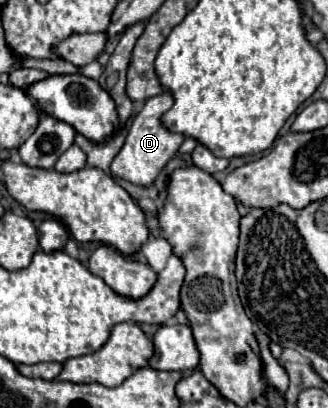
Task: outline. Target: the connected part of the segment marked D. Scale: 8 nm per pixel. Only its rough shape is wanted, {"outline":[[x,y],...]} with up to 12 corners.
{"outline":[[169,92],[135,116],[111,162],[117,178],[151,186],[183,144],[161,116]]}

